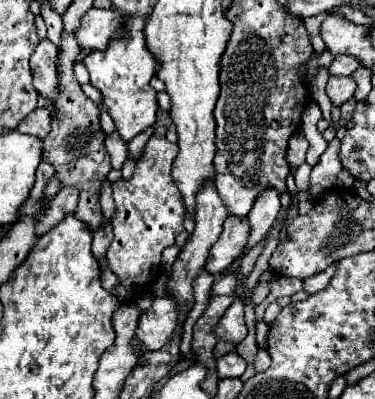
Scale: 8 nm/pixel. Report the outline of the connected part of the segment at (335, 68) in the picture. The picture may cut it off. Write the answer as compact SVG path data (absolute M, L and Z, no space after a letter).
M339 54L339 56L335 56L335 60L327 68L327 72L329 72L329 76L349 76L353 70L357 70L357 66L359 66L359 62L353 56Z

